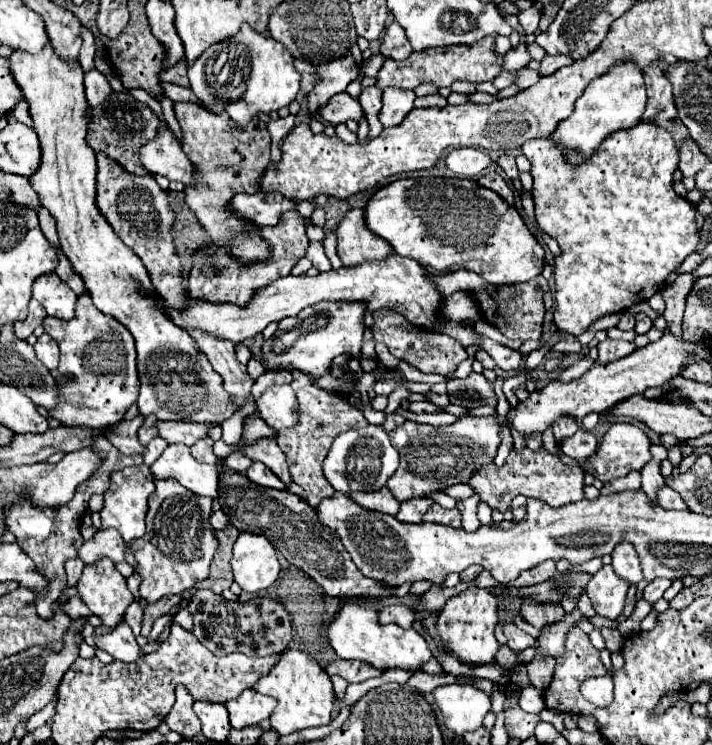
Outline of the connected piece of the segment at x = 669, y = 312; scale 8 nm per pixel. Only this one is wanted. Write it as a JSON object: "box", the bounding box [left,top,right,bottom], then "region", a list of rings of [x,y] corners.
{"box":[662,273,694,337],"region":[[[690,273],[678,275],[678,279],[672,283],[672,287],[662,289],[662,297],[666,301],[666,311],[664,317],[668,321],[668,331],[682,337],[682,315],[684,315],[684,307],[686,307],[686,297],[690,293],[694,285],[694,279]]]}

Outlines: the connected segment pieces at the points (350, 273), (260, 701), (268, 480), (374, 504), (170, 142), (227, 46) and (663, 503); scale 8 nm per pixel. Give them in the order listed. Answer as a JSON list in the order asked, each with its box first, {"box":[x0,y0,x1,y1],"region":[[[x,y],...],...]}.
[{"box":[166,253,524,371],"region":[[[396,253],[388,255],[382,261],[370,261],[370,263],[358,265],[358,267],[330,269],[330,271],[318,273],[316,277],[308,277],[308,275],[294,277],[294,275],[290,275],[290,277],[278,279],[278,281],[270,283],[266,289],[260,289],[254,295],[254,301],[246,309],[238,309],[238,305],[206,305],[204,301],[190,301],[190,307],[186,309],[186,313],[174,313],[174,309],[170,309],[168,305],[166,305],[166,311],[170,313],[174,323],[178,323],[184,329],[198,327],[198,329],[202,329],[210,335],[228,339],[232,343],[242,343],[242,341],[252,339],[258,333],[262,333],[268,323],[282,321],[284,317],[292,317],[292,315],[300,313],[304,307],[320,303],[324,299],[330,299],[330,301],[366,301],[368,311],[388,307],[388,309],[398,311],[410,323],[414,323],[418,327],[426,327],[426,329],[440,331],[440,333],[446,333],[450,337],[456,337],[462,345],[470,345],[470,343],[480,339],[482,349],[496,361],[496,365],[502,371],[518,369],[522,365],[522,359],[524,359],[514,349],[508,349],[508,347],[504,347],[504,345],[500,345],[492,339],[478,337],[474,333],[474,329],[466,327],[464,323],[438,321],[436,311],[438,311],[438,303],[442,301],[442,295],[438,293],[434,283],[430,283],[426,279],[426,271],[416,261],[398,257]]]},{"box":[226,689,276,729],"region":[[[246,689],[240,693],[240,697],[228,701],[226,707],[230,713],[232,729],[246,729],[258,725],[262,719],[268,719],[276,707],[276,701],[274,697],[266,697],[254,693],[252,689]]]},{"box":[246,463,286,489],"region":[[[254,463],[248,471],[246,477],[252,483],[258,483],[262,487],[272,487],[272,489],[286,489],[286,485],[282,485],[282,481],[278,481],[278,477],[274,477],[274,473],[270,473],[270,469],[266,469],[266,465],[262,463]]]},{"box":[350,487,400,515],"region":[[[388,487],[374,491],[374,493],[352,493],[350,497],[354,497],[354,501],[358,501],[358,505],[370,509],[370,511],[380,511],[386,515],[396,515],[400,509],[400,503],[394,499],[394,495],[390,493]]]},{"box":[142,127,194,187],"region":[[[160,127],[158,137],[150,145],[142,147],[142,165],[154,175],[164,175],[170,181],[180,181],[186,187],[194,185],[194,165],[184,155],[182,147],[174,139],[174,133],[168,127]]]},{"box":[188,23,300,125],"region":[[[242,23],[234,37],[210,45],[194,63],[188,65],[190,87],[206,109],[228,113],[238,125],[246,125],[258,113],[288,107],[300,89],[300,73],[294,67],[292,53],[270,35],[256,33]]]},{"box":[656,485,686,511],"region":[[[664,485],[662,489],[658,489],[656,493],[656,503],[660,507],[666,507],[666,509],[678,509],[678,511],[686,511],[686,503],[682,501],[682,497],[670,489],[668,485]]]}]

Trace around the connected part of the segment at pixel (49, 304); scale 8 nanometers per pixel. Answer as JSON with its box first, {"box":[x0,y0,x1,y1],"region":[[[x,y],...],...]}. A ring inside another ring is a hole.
{"box":[32,273,76,321],"region":[[[56,273],[40,275],[34,281],[32,293],[34,293],[34,299],[38,299],[44,305],[50,317],[58,317],[64,321],[74,317],[76,293]]]}

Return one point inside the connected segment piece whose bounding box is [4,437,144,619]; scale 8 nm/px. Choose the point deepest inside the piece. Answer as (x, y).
(50, 536)

